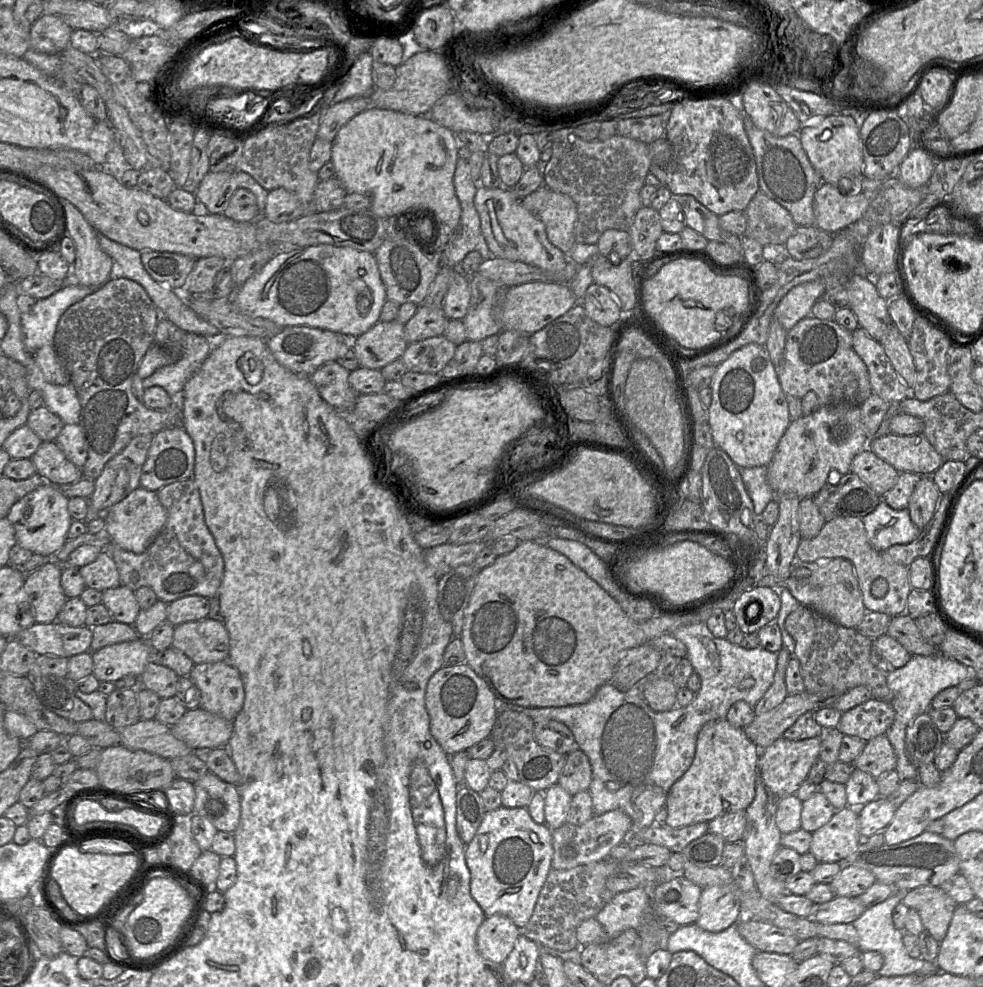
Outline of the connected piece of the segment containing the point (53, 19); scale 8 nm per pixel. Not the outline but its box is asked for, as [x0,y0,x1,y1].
[30,14,72,55]

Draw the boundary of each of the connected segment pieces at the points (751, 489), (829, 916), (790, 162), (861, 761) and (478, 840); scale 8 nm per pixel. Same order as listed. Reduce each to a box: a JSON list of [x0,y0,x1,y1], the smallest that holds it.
[[738,466,775,515],[807,896,866,924],[743,113,823,227],[851,734,896,779],[465,806,553,928]]

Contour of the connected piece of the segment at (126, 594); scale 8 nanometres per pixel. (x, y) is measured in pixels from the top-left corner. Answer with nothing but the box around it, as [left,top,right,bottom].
[101,585,141,625]

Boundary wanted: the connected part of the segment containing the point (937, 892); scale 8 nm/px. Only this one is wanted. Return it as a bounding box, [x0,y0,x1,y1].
[902,886,958,942]

